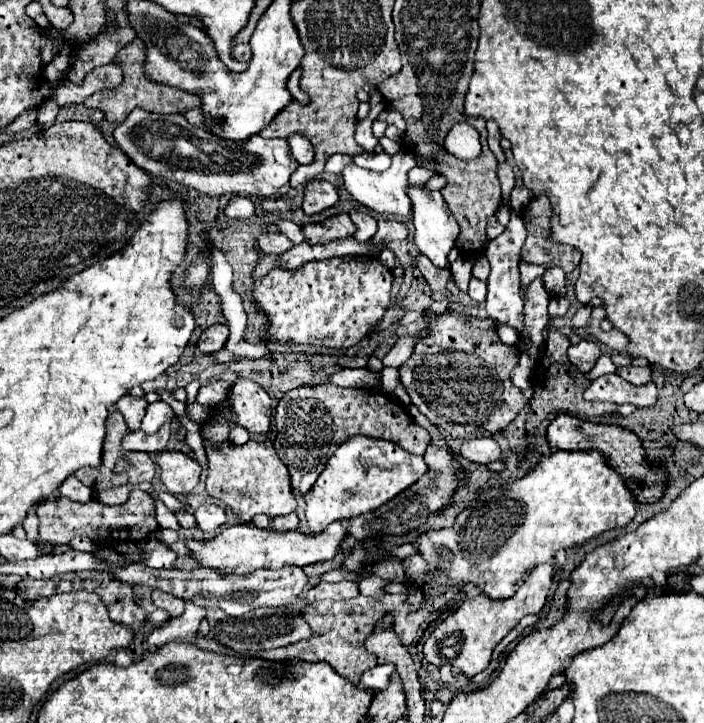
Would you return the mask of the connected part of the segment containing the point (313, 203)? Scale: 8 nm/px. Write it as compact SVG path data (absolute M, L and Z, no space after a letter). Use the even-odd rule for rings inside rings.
M310 180L304 186L304 200L302 210L306 214L318 214L338 202L338 190L326 180Z

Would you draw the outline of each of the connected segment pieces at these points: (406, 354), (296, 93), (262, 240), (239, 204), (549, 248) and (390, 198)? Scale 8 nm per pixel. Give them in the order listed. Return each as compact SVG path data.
M426 328L412 334L412 336L400 336L396 340L396 344L390 348L390 352L384 356L384 366L392 366L392 368L400 368L410 356L412 356L412 348L416 344L416 340L424 338L426 336Z
M298 68L298 70L294 70L294 72L292 72L292 76L288 78L288 90L290 90L290 94L292 94L298 102L308 104L308 96L298 88L298 78L300 78L300 68Z
M278 232L260 234L260 236L256 238L256 248L258 248L258 256L260 256L258 262L260 262L264 256L274 256L274 258L278 258L293 245L293 242L284 236L284 234L278 234Z
M234 196L228 206L224 208L224 216L226 218L238 218L238 220L246 220L250 216L254 216L254 202L250 202L248 198L242 196Z
M536 196L522 210L524 224L528 228L528 238L522 248L522 258L532 264L560 266L570 274L580 264L580 252L568 244L550 242L550 214L552 206L546 196Z
M402 148L398 154L394 154L392 156L392 166L384 172L372 172L372 170L364 170L356 164L350 164L342 170L344 188L348 190L348 194L354 200L358 200L360 204L368 206L374 212L394 214L394 216L410 216L412 214L412 202L406 194L406 174L414 166L418 166L418 160L416 160L416 154L408 148Z

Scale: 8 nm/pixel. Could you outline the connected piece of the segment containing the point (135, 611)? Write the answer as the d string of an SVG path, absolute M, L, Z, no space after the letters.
M78 572L74 574L72 586L74 590L84 588L96 592L106 602L110 618L118 624L138 628L136 624L146 622L146 612L136 602L134 586L124 584L114 576L108 576L108 572Z

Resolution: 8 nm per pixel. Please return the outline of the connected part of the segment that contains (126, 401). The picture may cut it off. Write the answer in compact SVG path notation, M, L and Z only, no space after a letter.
M122 396L118 402L116 402L116 408L122 412L126 424L128 424L128 430L134 432L140 428L140 422L144 418L144 412L146 412L146 406L148 402L144 398L132 398L132 396Z

